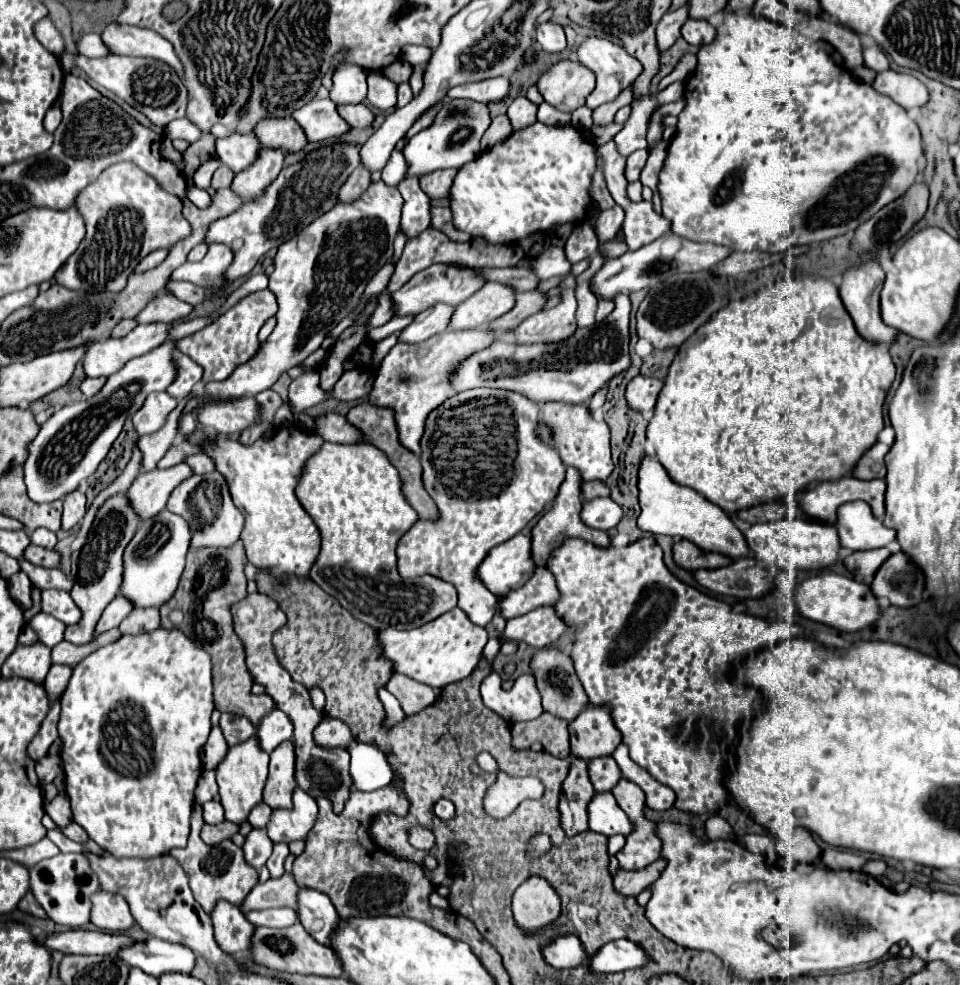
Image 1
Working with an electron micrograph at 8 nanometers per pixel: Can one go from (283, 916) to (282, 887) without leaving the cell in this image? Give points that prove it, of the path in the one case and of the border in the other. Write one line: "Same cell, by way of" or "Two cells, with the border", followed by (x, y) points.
Two cells, with the border (243, 912), (285, 906), (295, 909)

